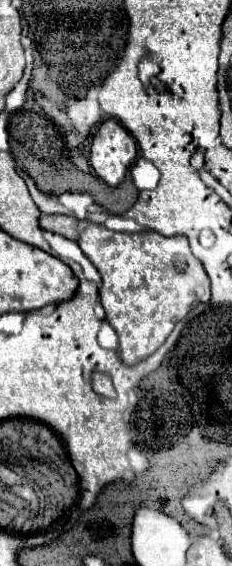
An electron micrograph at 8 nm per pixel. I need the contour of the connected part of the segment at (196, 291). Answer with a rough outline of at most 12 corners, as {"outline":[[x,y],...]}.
{"outline":[[46,214],[100,272],[124,364],[210,300],[188,238]]}

